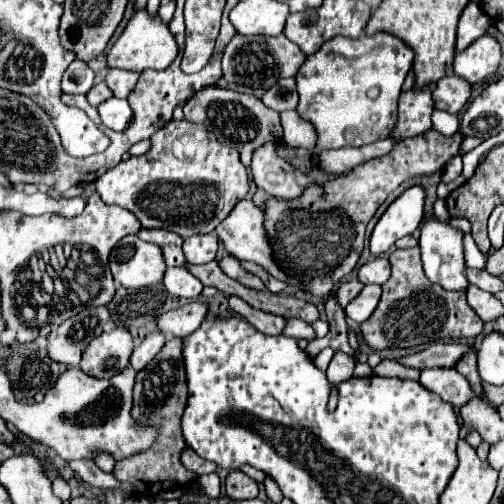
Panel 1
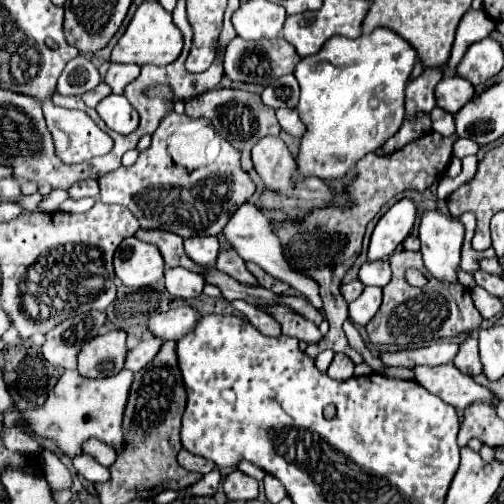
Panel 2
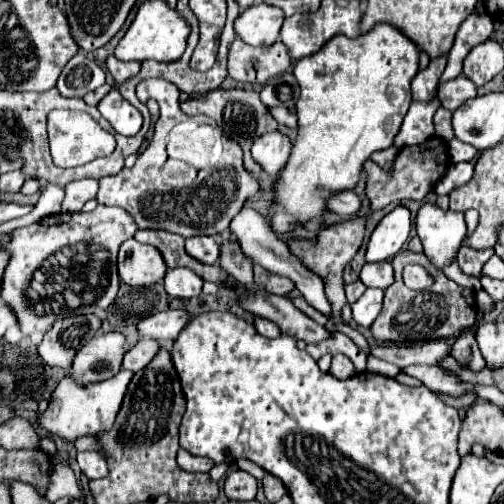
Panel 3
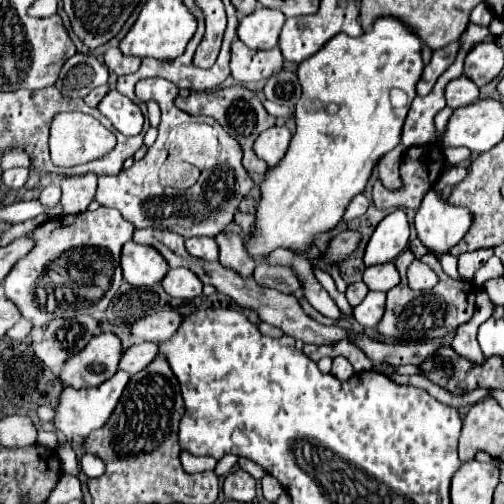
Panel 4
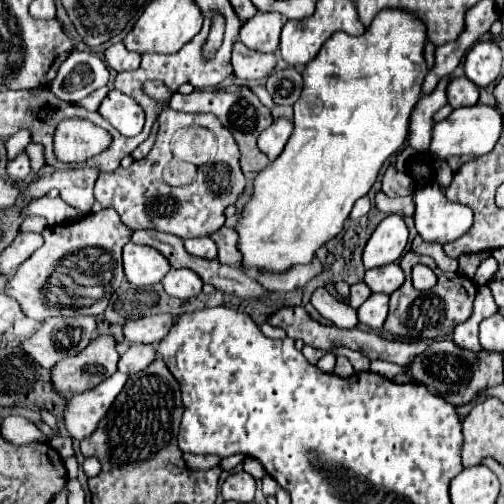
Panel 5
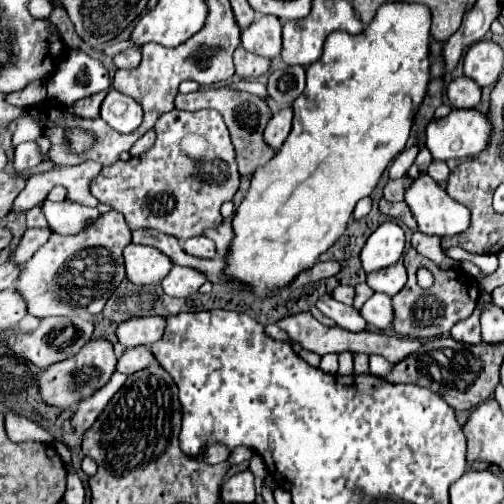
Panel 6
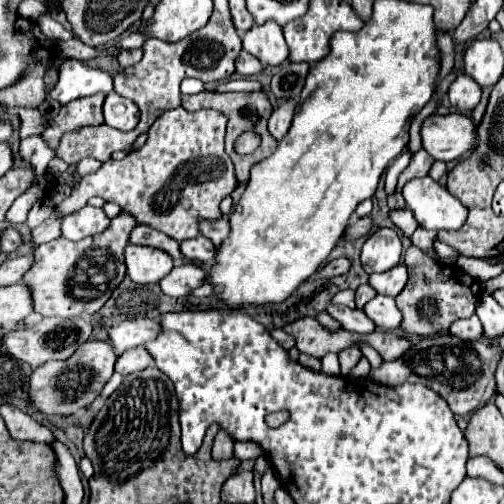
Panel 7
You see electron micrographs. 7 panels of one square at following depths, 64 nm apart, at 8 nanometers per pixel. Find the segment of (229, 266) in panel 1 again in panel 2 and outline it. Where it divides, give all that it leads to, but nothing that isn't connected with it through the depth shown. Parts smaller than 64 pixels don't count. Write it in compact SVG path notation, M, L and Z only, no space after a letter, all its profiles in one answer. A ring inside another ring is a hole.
M228 248L226 252L220 252L218 254L218 262L216 262L216 268L232 278L236 278L240 284L246 284L246 286L258 286L258 282L254 280L252 272L248 272L246 268L246 262L238 256L238 252L234 248Z

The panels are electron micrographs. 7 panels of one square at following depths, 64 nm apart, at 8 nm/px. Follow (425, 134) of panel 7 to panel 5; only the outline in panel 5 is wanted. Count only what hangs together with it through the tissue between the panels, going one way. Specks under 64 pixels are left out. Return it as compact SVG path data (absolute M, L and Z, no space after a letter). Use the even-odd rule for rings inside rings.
M468 106L468 108L456 108L446 120L434 122L432 126L432 140L430 140L430 152L434 158L450 158L450 156L482 156L488 154L496 140L500 138L500 112L492 106Z

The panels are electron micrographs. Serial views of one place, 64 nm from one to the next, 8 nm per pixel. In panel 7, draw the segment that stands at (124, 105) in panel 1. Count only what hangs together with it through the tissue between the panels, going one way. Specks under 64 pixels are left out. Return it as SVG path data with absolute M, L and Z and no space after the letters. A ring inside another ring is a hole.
M110 92L104 100L104 120L112 128L130 132L132 128L136 128L140 114L138 114L136 104L132 104L132 100L122 98L116 92Z

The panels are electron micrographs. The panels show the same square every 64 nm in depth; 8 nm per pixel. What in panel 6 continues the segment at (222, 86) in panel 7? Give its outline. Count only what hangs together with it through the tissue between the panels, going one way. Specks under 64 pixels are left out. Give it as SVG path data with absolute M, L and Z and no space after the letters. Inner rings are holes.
M232 82L230 84L232 90L244 90L244 92L252 92L252 94L258 94L260 98L266 98L266 86L262 82Z

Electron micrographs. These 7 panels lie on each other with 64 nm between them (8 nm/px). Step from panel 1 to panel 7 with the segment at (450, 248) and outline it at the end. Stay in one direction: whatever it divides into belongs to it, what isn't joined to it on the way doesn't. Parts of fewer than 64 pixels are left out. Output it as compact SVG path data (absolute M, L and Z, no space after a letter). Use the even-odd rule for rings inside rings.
M430 176L408 180L402 196L422 228L458 230L466 222L468 208Z

